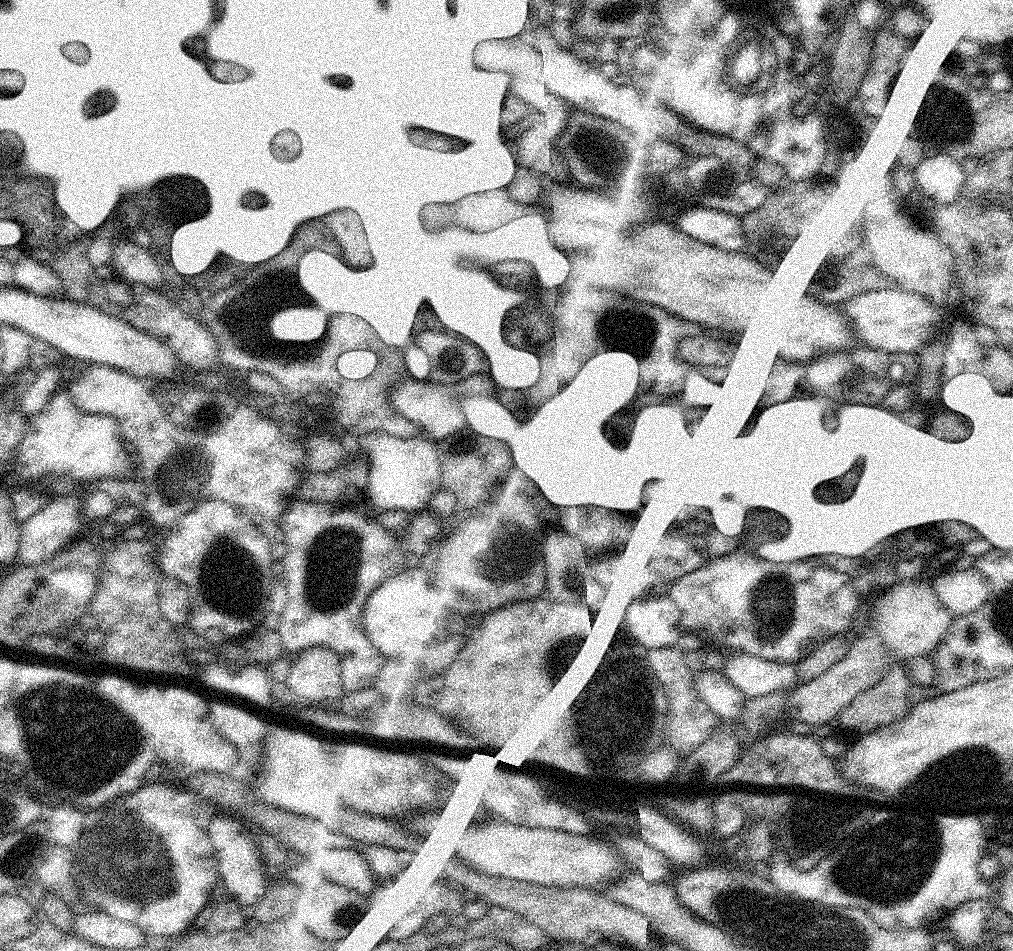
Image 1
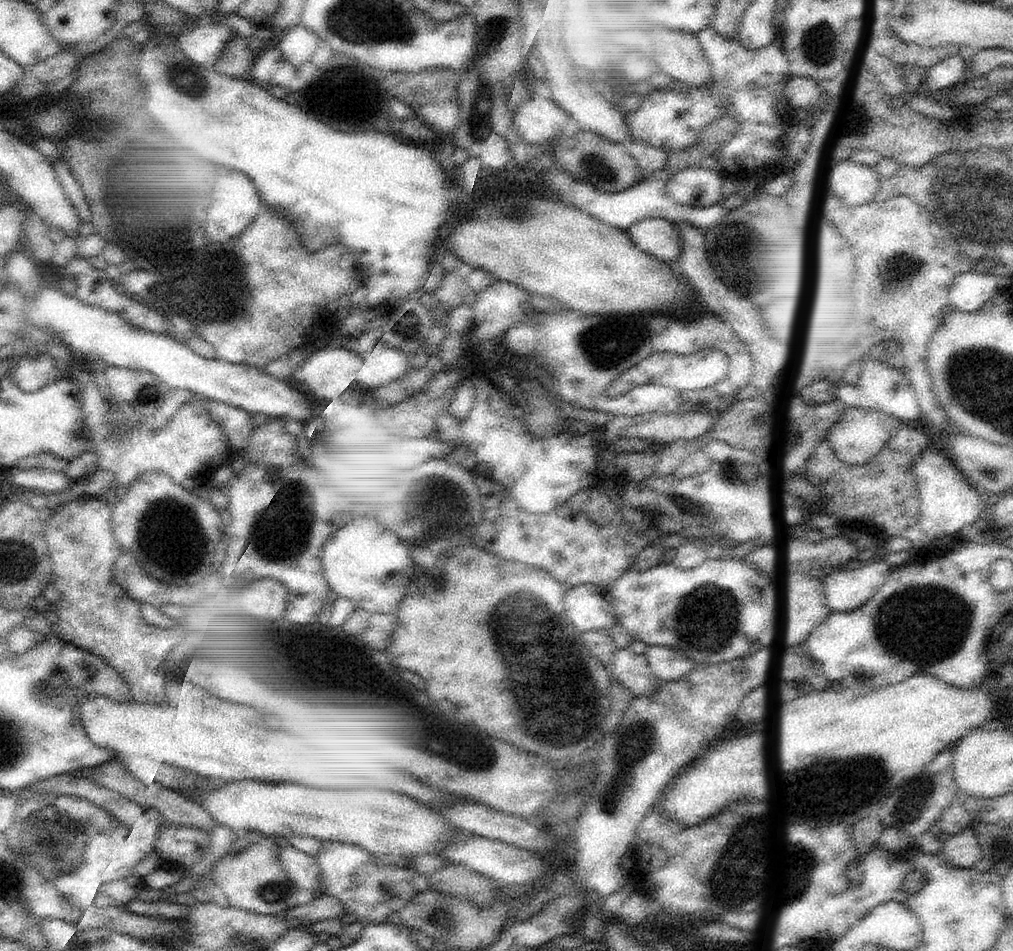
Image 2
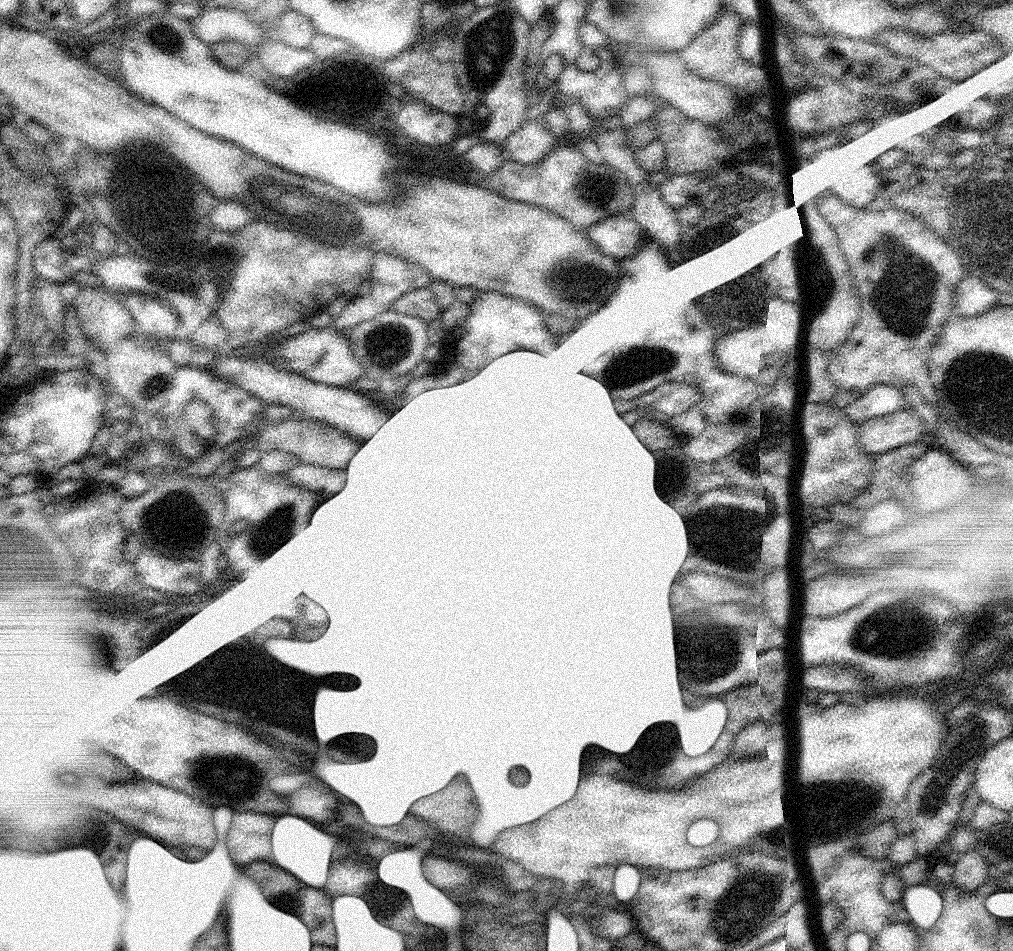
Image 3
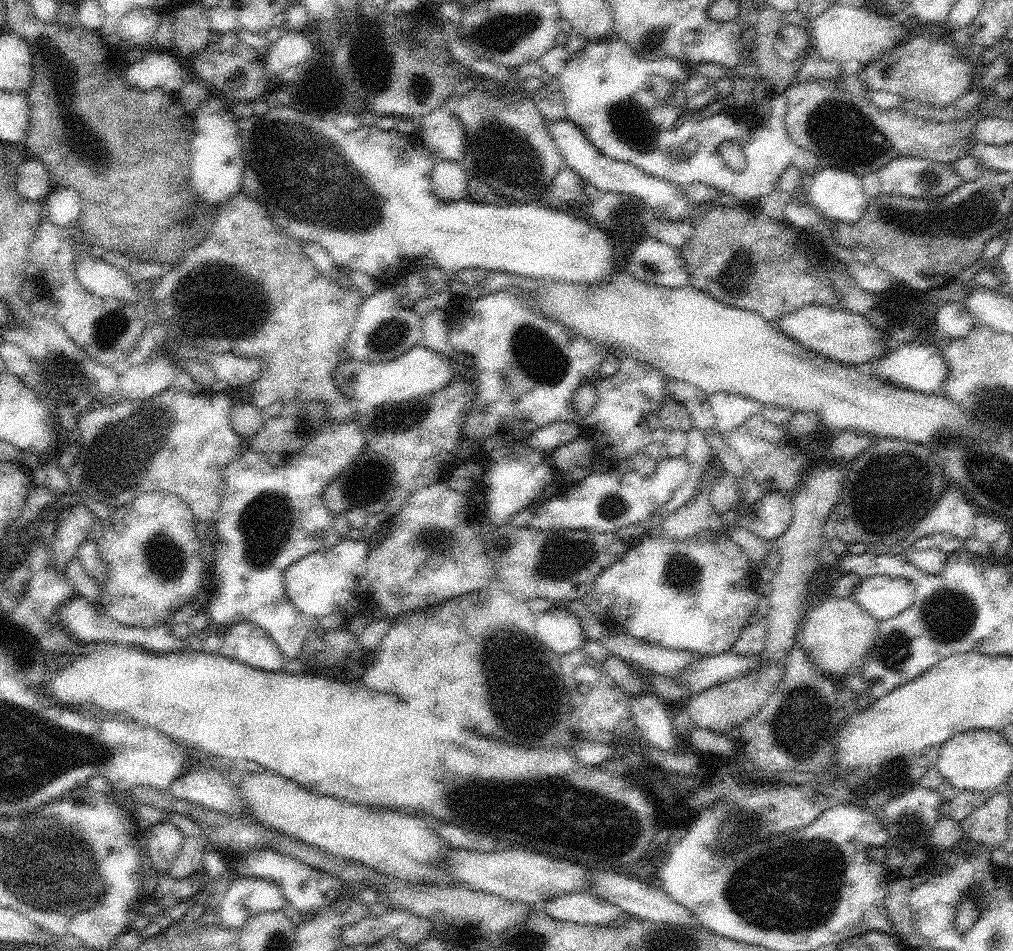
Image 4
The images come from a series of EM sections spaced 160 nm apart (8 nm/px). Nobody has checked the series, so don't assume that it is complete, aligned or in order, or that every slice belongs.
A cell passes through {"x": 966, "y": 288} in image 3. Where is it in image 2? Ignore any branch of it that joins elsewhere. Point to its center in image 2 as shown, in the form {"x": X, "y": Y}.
{"x": 971, "y": 291}

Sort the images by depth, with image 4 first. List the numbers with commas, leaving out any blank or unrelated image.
4, 1, 2, 3

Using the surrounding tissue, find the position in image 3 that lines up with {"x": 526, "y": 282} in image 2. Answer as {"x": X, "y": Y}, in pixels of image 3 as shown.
{"x": 507, "y": 295}

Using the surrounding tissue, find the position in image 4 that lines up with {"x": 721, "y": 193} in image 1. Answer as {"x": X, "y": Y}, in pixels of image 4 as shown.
{"x": 644, "y": 215}

